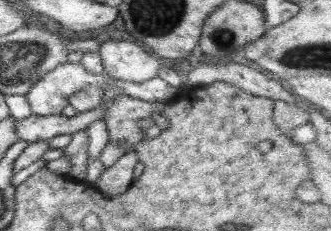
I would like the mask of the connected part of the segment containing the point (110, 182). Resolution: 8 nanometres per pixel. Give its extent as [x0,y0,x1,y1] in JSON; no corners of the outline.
[93,151,139,198]

